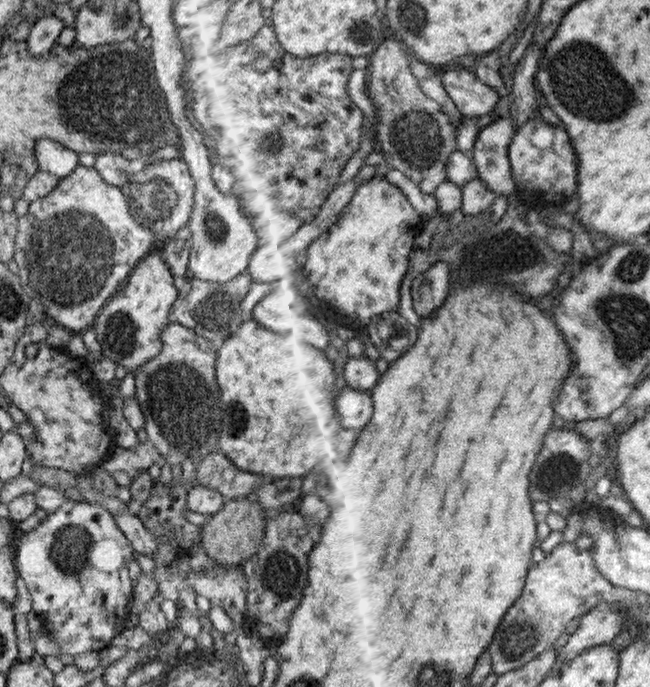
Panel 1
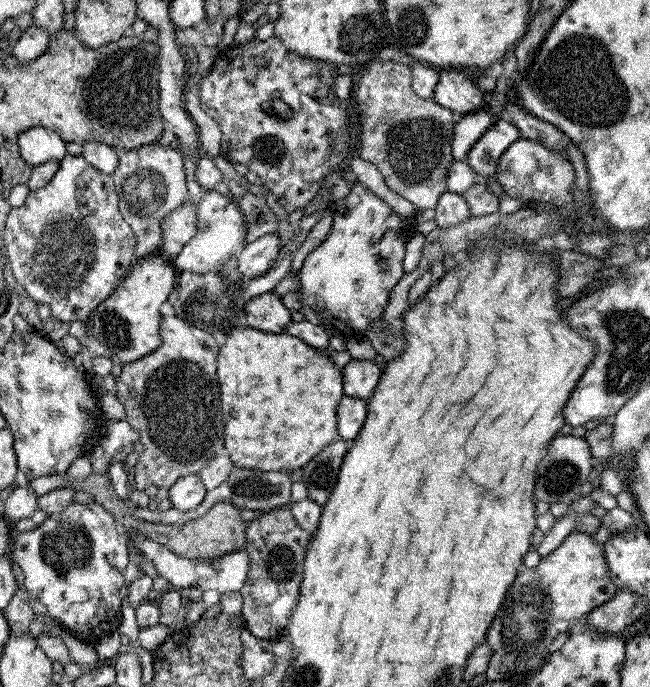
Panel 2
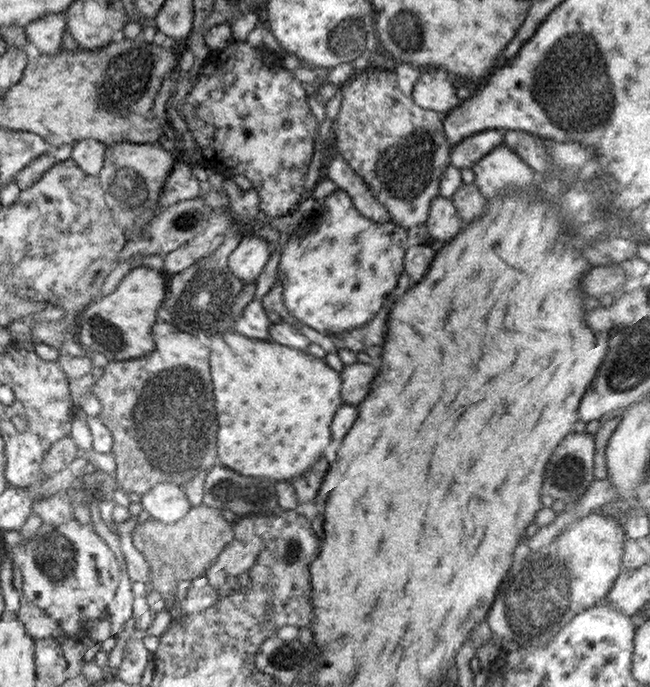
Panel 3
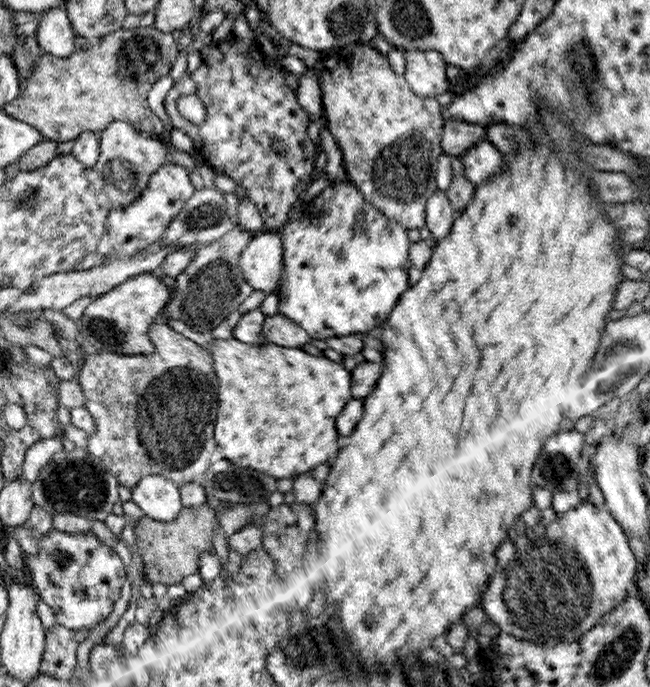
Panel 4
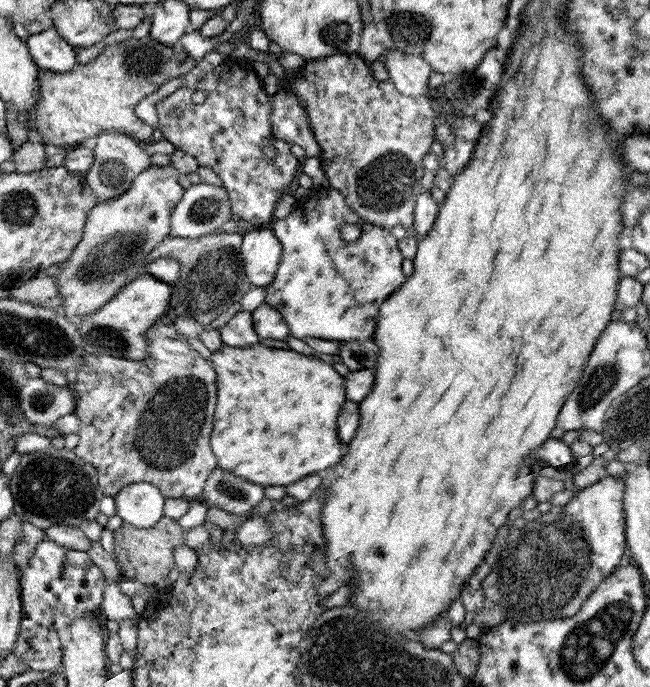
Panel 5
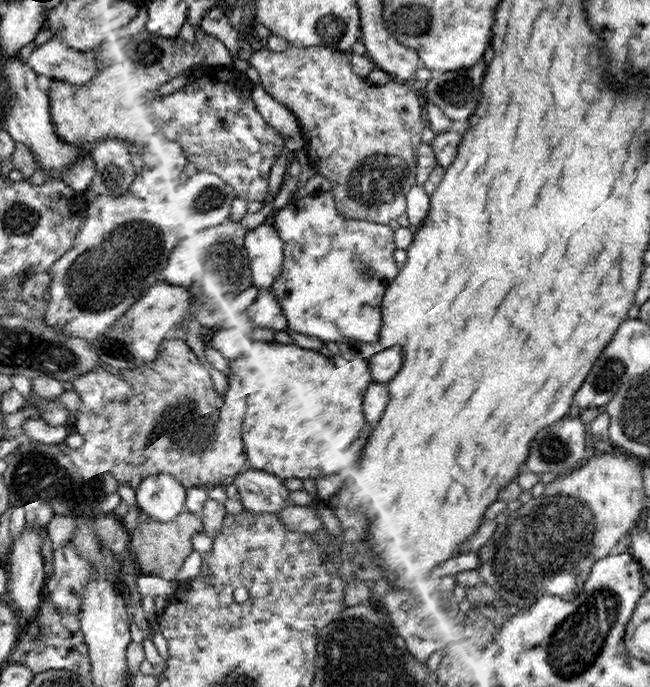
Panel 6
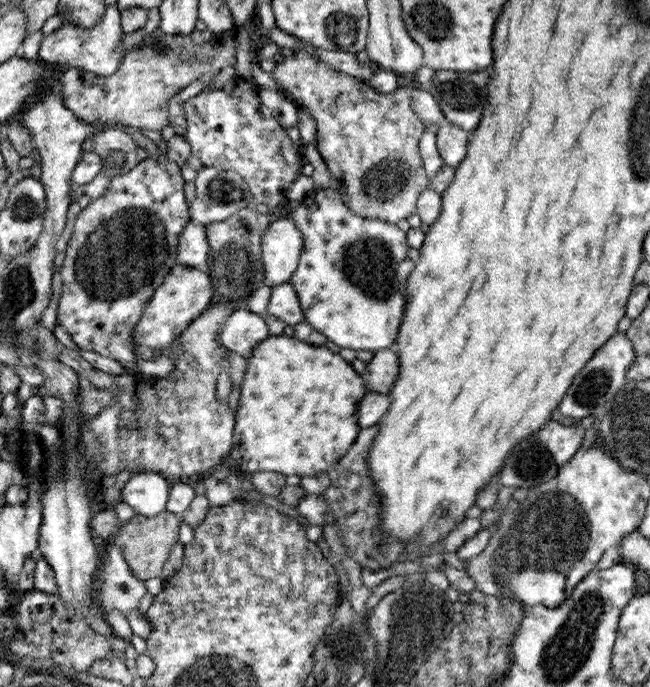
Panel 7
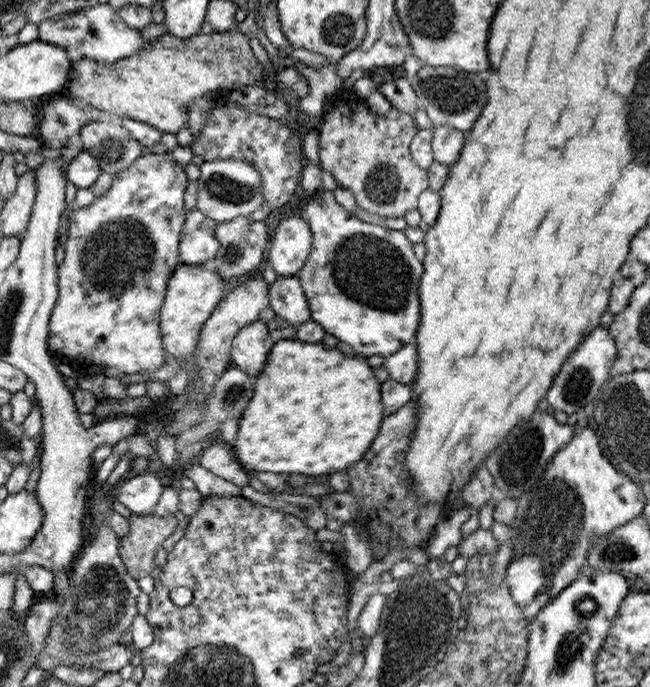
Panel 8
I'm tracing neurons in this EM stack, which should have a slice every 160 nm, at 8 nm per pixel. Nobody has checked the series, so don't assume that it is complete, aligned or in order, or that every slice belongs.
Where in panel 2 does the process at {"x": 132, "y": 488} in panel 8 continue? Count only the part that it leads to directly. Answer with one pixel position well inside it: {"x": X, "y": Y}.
{"x": 188, "y": 493}

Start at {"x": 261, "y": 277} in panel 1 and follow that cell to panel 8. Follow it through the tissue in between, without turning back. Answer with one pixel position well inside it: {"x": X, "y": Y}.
{"x": 292, "y": 243}

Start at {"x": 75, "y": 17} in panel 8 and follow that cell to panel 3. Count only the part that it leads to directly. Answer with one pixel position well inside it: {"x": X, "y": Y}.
{"x": 48, "y": 33}

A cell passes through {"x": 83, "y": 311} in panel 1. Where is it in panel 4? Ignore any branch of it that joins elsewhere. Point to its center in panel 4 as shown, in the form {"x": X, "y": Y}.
{"x": 40, "y": 223}

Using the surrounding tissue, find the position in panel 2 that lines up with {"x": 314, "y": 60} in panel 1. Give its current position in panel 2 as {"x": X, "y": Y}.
{"x": 316, "y": 65}

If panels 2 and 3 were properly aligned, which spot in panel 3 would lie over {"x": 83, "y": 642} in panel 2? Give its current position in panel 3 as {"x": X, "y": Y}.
{"x": 76, "y": 646}

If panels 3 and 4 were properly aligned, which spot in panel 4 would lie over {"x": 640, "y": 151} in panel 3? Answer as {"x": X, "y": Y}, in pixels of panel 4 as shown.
{"x": 645, "y": 158}

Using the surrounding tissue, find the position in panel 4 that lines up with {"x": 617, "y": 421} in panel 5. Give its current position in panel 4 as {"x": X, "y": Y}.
{"x": 621, "y": 412}

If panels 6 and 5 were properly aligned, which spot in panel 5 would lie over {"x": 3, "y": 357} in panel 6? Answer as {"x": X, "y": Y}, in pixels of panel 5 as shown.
{"x": 0, "y": 350}

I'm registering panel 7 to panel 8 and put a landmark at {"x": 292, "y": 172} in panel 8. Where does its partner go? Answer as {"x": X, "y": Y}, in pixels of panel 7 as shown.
{"x": 288, "y": 169}

